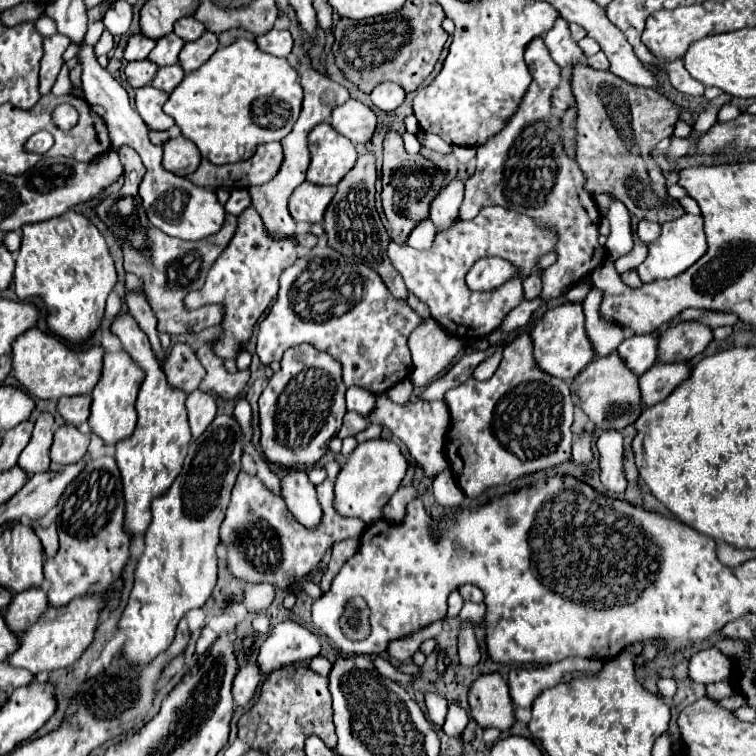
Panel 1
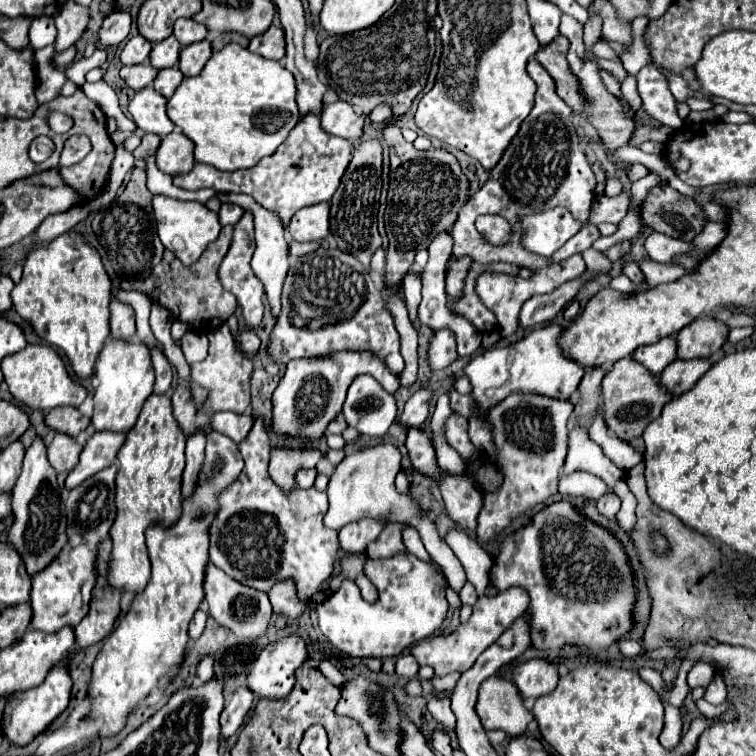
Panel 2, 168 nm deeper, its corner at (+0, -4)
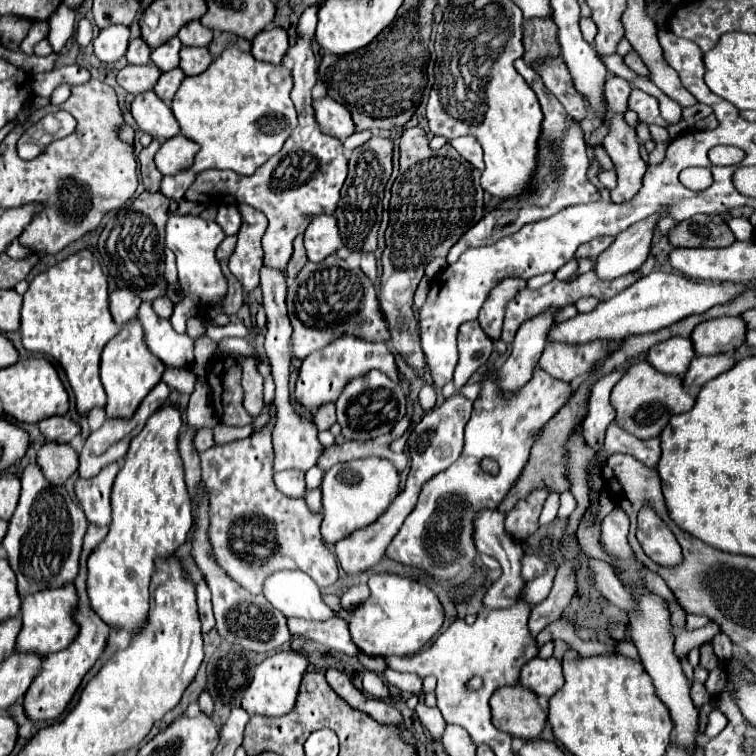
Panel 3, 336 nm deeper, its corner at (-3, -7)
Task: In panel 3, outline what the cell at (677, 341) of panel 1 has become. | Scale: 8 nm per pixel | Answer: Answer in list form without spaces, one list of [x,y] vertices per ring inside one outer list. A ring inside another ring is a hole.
[[[717,317],[703,321],[695,327],[691,341],[697,355],[735,353],[743,345],[747,325],[741,317]]]

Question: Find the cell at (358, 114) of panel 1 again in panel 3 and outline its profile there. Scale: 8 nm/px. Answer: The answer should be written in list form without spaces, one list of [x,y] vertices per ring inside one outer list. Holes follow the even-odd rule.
[[[323,97],[319,101],[313,101],[313,109],[315,109],[315,119],[323,133],[337,139],[345,139],[355,133],[355,123],[349,111],[335,99]]]

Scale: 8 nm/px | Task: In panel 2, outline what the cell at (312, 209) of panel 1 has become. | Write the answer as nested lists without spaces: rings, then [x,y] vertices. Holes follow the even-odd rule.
[[[328,202],[300,208],[300,212],[296,212],[288,224],[288,234],[298,242],[324,240],[328,236],[328,212]]]

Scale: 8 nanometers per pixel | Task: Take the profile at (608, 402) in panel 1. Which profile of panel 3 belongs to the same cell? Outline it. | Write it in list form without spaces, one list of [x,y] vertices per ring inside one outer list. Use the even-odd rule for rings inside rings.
[[[639,361],[615,385],[611,393],[611,403],[617,411],[615,419],[625,431],[629,431],[639,439],[649,439],[659,437],[659,433],[669,423],[671,415],[689,411],[695,405],[695,399],[689,397],[689,393],[683,389],[683,377],[661,373],[653,369],[647,361]]]

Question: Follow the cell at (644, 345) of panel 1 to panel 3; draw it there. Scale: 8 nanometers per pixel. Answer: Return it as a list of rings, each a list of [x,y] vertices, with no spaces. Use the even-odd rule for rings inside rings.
[[[671,337],[663,343],[657,343],[647,353],[647,361],[655,369],[671,375],[685,375],[693,357],[695,357],[693,343],[691,339],[685,337]]]

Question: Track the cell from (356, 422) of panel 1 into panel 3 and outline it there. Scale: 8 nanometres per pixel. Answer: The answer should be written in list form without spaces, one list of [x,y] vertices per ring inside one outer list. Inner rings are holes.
[[[333,403],[321,405],[321,407],[317,409],[317,413],[313,413],[313,423],[317,425],[319,431],[329,429],[335,421],[337,421],[337,419],[335,419],[335,405],[333,405]]]

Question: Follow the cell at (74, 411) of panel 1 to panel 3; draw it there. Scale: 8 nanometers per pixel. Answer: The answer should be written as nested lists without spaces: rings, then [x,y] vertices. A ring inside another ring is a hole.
[[[55,415],[47,417],[37,423],[39,431],[43,433],[45,441],[57,441],[57,443],[69,443],[75,435],[79,435],[79,425],[73,423],[67,415]]]

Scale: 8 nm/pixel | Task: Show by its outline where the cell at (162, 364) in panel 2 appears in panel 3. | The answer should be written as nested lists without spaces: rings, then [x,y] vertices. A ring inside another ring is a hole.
[[[159,383],[149,395],[147,399],[143,399],[143,403],[137,407],[135,415],[131,415],[131,419],[105,419],[105,423],[101,425],[99,431],[91,433],[83,445],[83,451],[79,453],[79,475],[89,479],[93,475],[97,475],[105,465],[113,463],[113,461],[119,461],[121,457],[125,457],[127,449],[129,449],[129,443],[135,435],[139,435],[139,431],[145,427],[145,421],[149,419],[149,415],[153,415],[163,403],[165,399],[169,397],[171,389],[165,385],[165,383]]]

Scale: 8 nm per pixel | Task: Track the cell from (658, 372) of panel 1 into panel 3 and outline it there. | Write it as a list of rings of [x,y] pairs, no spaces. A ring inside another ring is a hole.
[[[721,353],[721,355],[709,355],[709,357],[695,357],[689,365],[689,371],[683,379],[683,385],[687,389],[699,391],[707,381],[715,379],[717,375],[729,371],[735,365],[735,357]]]

